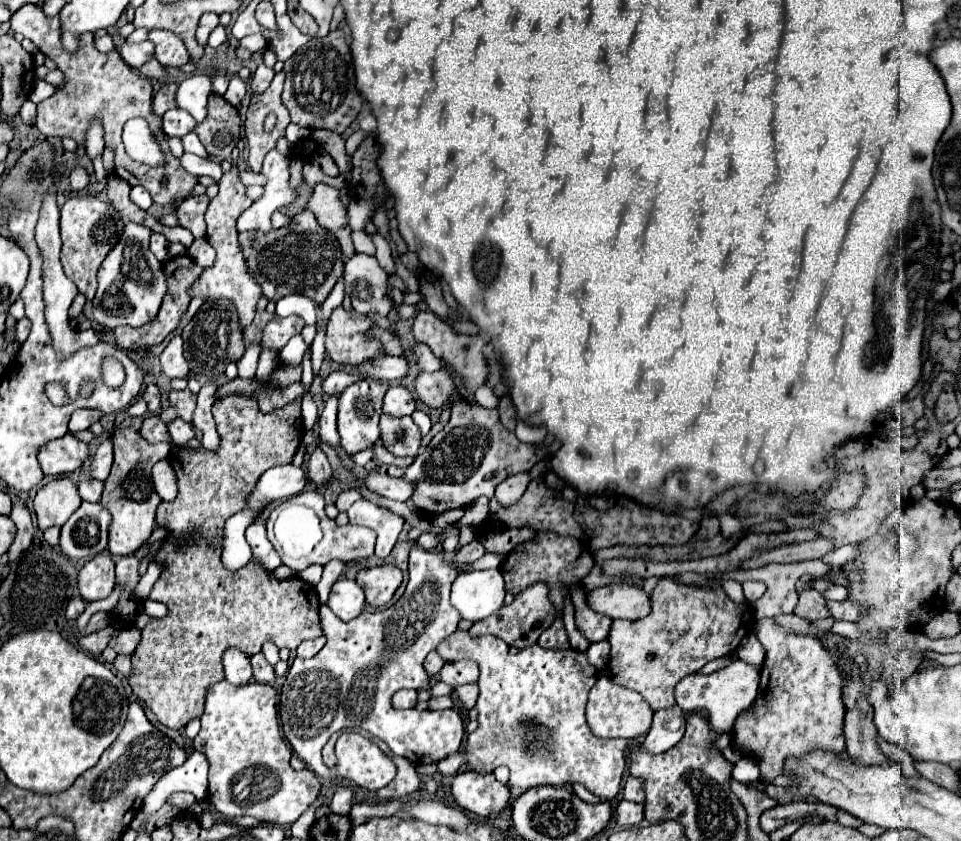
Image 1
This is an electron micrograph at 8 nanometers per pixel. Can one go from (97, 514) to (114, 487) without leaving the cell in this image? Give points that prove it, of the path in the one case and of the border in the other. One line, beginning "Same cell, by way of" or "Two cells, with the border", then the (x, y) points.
Two cells, with the border (100, 502), (101, 505), (104, 505), (105, 507), (107, 507), (107, 509), (109, 509), (112, 515), (111, 526), (109, 529), (109, 544), (107, 552)

